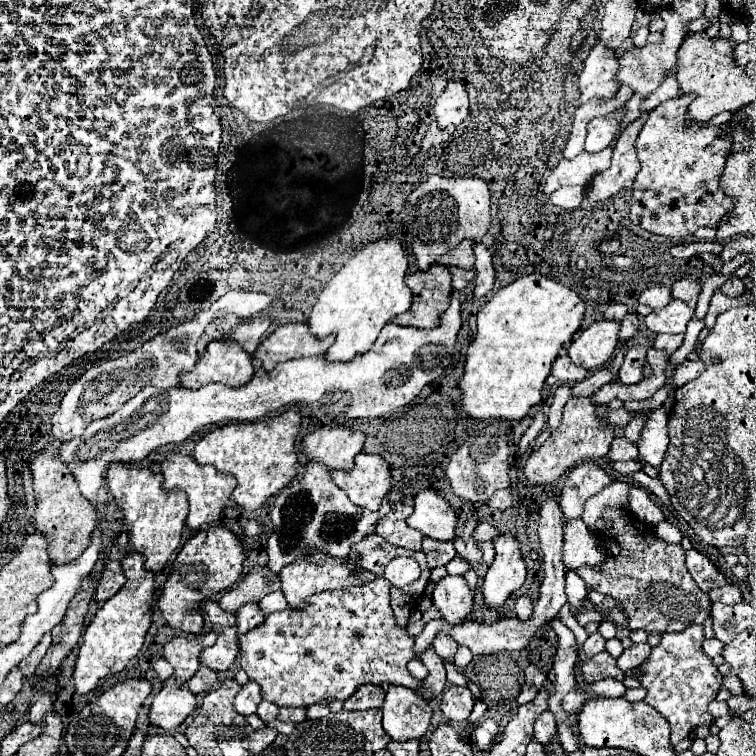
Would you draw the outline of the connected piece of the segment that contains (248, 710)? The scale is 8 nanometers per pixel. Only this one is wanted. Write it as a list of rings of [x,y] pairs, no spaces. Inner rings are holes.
[[[248,682],[246,686],[242,686],[242,690],[238,692],[238,696],[234,698],[234,708],[248,716],[254,714],[258,710],[258,704],[262,702],[262,694],[260,694],[260,686],[256,682]]]

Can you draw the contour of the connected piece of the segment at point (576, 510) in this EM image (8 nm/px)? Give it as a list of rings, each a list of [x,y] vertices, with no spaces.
[[[584,462],[580,466],[576,466],[564,488],[562,488],[562,496],[560,496],[560,508],[564,512],[566,522],[572,522],[576,518],[582,516],[584,510],[584,502],[600,492],[604,486],[608,486],[612,482],[612,478],[596,464],[592,462]]]

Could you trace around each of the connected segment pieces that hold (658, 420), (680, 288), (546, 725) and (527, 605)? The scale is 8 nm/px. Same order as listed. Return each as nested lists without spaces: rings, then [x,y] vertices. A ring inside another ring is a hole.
[[[656,408],[652,410],[642,436],[638,440],[638,450],[640,450],[640,458],[644,462],[648,462],[654,468],[660,468],[662,458],[666,454],[668,448],[668,414],[664,408]]]
[[[682,278],[678,280],[674,286],[672,286],[672,298],[676,300],[684,300],[688,306],[696,308],[696,302],[698,302],[698,292],[700,292],[700,284],[698,280],[692,280],[692,278]]]
[[[544,710],[538,716],[538,720],[534,722],[534,738],[544,748],[548,748],[552,744],[552,738],[554,736],[556,736],[556,720],[554,720],[554,714],[550,710]]]
[[[518,596],[516,604],[514,604],[514,612],[516,612],[516,618],[528,620],[530,614],[532,614],[532,600],[530,600],[530,596]]]

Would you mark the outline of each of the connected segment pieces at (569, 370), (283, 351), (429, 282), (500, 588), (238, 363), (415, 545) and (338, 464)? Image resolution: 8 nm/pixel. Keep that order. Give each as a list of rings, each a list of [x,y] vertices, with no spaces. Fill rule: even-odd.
[[[562,350],[556,358],[556,362],[552,364],[552,376],[556,376],[560,382],[566,382],[566,384],[576,384],[580,380],[584,380],[588,376],[588,370],[584,370],[582,366],[576,366],[566,350]]]
[[[284,324],[278,326],[262,344],[256,348],[254,356],[262,362],[262,368],[268,372],[276,364],[294,360],[294,358],[308,358],[308,356],[322,356],[334,342],[334,336],[324,340],[310,334],[308,324]]]
[[[432,264],[430,270],[418,270],[406,276],[406,286],[412,290],[412,306],[392,322],[398,326],[436,328],[438,316],[448,308],[452,294],[452,276],[446,266]]]
[[[510,534],[494,538],[494,562],[488,566],[484,576],[484,604],[488,608],[502,608],[504,602],[516,592],[526,580],[526,564],[522,560],[518,542]]]
[[[228,340],[210,342],[206,352],[198,358],[192,372],[180,374],[182,388],[200,388],[210,382],[236,388],[244,386],[254,374],[252,358],[236,344]]]
[[[410,500],[400,502],[400,504],[390,504],[390,506],[392,510],[376,524],[376,534],[394,546],[402,546],[408,550],[420,550],[424,536],[406,524],[406,518],[412,514]]]
[[[322,426],[302,440],[302,452],[310,462],[318,460],[328,470],[350,470],[354,456],[362,452],[364,434],[350,428]]]

